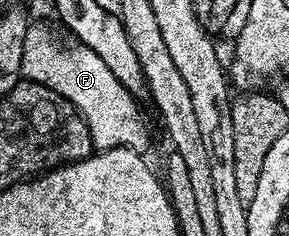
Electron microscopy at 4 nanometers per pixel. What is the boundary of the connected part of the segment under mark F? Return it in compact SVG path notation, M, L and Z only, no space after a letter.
M32 23L25 38L23 76L68 100L89 126L91 142L96 149L132 148L134 152L142 153L147 144L147 124L135 105L138 104L136 97L113 78L113 70L109 70L93 50L78 42L70 43L58 40L49 29Z

